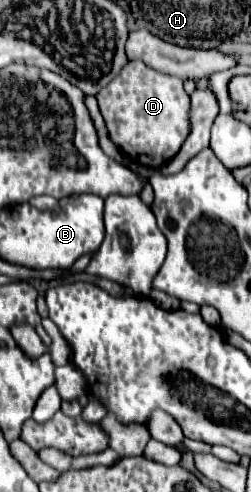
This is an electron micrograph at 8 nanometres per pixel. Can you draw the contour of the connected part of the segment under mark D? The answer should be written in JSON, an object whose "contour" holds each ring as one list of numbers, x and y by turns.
{"contour":[[129,61,121,73,97,95,99,111,105,119,109,139,135,163,159,169,171,161,191,133,191,101,183,89,183,79,157,73,143,61]]}

